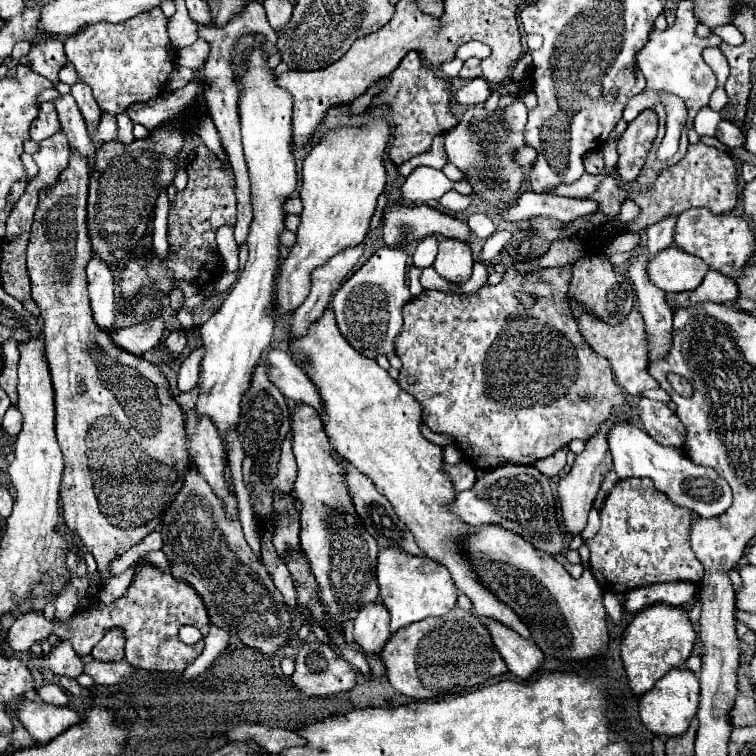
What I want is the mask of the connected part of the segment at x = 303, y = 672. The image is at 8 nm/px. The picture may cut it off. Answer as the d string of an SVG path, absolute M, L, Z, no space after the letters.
M304 643L296 655L296 671L292 675L294 685L310 697L328 697L342 691L350 691L356 685L354 667L340 659L326 643Z

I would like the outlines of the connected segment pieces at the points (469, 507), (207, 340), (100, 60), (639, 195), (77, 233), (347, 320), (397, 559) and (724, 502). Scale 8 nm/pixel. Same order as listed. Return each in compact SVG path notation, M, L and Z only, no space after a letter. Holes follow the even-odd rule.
M502 465L486 471L472 489L458 493L456 501L452 503L452 511L458 513L458 517L462 517L462 521L472 527L504 527L552 557L566 551L566 533L562 525L558 525L558 509L550 489L550 479L534 467Z
M262 47L250 49L246 71L236 79L240 89L240 125L244 155L250 171L252 185L252 207L254 221L248 235L248 261L240 273L240 281L234 283L226 295L220 311L216 311L202 327L200 335L204 341L204 359L198 379L198 403L196 413L208 417L222 437L224 453L228 459L226 433L236 429L240 423L240 403L252 383L252 373L268 349L276 319L270 315L274 299L274 277L278 273L278 235L284 229L282 203L296 189L296 163L292 157L292 97L288 91L276 85L276 77L268 67L268 59L262 55Z
M158 7L120 25L92 25L80 37L64 41L64 49L78 79L92 87L96 103L110 115L124 113L134 103L156 99L166 89L164 83L176 65L176 49L168 37L168 17Z
M698 141L694 145L692 143L688 145L688 153L684 155L684 159L680 159L676 165L672 165L668 169L662 169L650 189L642 191L638 181L630 181L630 183L620 185L618 167L614 167L612 171L608 171L604 175L602 183L598 185L598 189L588 199L598 203L596 213L600 213L606 219L602 221L602 225L594 228L595 230L586 236L584 243L593 253L601 252L604 242L600 242L600 240L606 241L608 237L612 237L612 233L648 229L650 225L654 225L654 223L658 223L666 217L678 217L684 209L706 207L710 213L716 213L716 215L732 211L736 201L738 201L736 167L734 167L734 161L728 155L728 151L716 149L716 147L710 147ZM626 199L632 199L640 207L640 215L630 223L622 223L622 221L616 219L616 215L620 213L620 207Z
M72 153L70 165L60 175L58 185L40 195L28 243L28 273L32 279L32 299L40 307L44 319L46 359L54 385L56 435L64 455L64 477L60 487L64 521L82 539L88 553L94 555L102 583L106 583L106 579L112 577L108 569L110 563L158 529L164 509L172 503L180 485L184 485L188 449L180 407L170 395L168 381L158 365L120 349L112 341L112 331L100 329L92 317L86 279L86 263L92 255L86 227L88 181L90 171L84 157Z
M378 249L334 295L332 309L346 341L366 357L388 355L394 351L394 337L402 329L402 307L410 301L406 287L406 249Z
M380 549L376 579L380 587L382 605L392 617L392 633L426 617L446 615L456 605L456 585L450 579L448 569L428 557L416 557L402 549Z
M618 423L608 433L608 443L614 459L614 471L620 479L628 477L648 477L654 487L668 495L668 499L680 507L688 507L702 519L722 515L732 503L730 485L712 469L704 465L696 465L682 449L664 447L656 443L648 433L640 431L632 423Z

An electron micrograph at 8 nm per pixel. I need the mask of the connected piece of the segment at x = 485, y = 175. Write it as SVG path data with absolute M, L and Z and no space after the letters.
M520 99L496 111L486 111L482 105L476 105L476 107L470 107L462 115L460 123L444 135L448 161L454 163L464 173L474 193L492 207L508 205L512 197L520 195L524 169L514 163L512 151L518 147L524 147L526 113L528 113L526 105Z

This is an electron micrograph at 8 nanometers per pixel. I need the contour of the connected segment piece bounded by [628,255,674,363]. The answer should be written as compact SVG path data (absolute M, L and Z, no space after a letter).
M638 255L628 265L628 275L634 283L638 297L638 311L644 319L646 339L648 339L648 361L660 361L670 353L672 347L672 309L664 305L666 293L656 289L646 275L646 255Z

